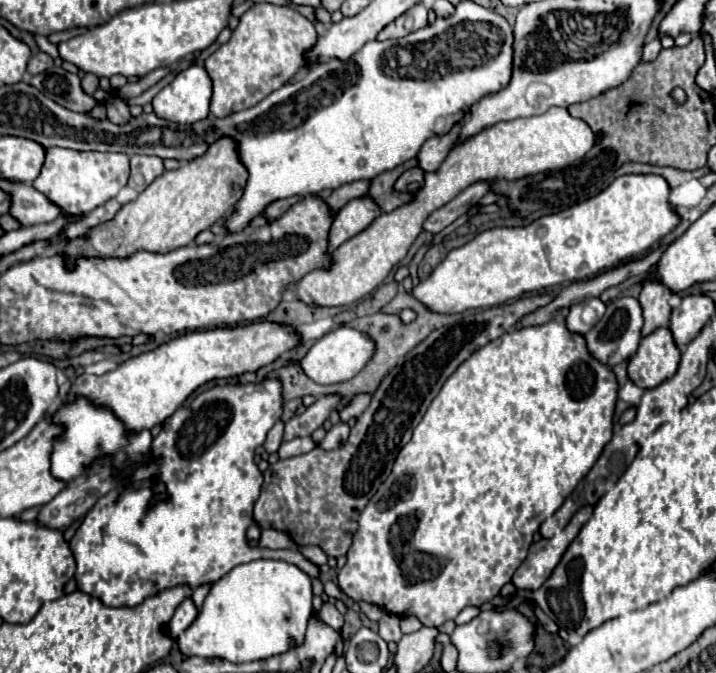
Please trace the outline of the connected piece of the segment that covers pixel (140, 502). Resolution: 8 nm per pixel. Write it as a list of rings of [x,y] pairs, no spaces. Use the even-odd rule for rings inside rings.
[[[266,378],[254,384],[238,382],[214,386],[200,392],[188,406],[180,406],[168,420],[164,420],[160,434],[152,442],[154,462],[142,464],[126,488],[118,486],[116,490],[102,496],[74,532],[70,548],[76,560],[74,578],[78,590],[88,596],[96,596],[104,606],[132,608],[166,588],[186,584],[194,590],[202,584],[214,584],[236,564],[257,559],[288,560],[316,578],[318,566],[306,560],[296,548],[273,550],[251,547],[246,538],[246,530],[254,520],[254,502],[262,488],[262,472],[254,464],[254,452],[264,444],[268,430],[282,418],[282,412],[282,382],[278,378]],[[152,478],[158,478],[166,484],[170,498],[160,502],[154,510],[148,510],[146,506]]]

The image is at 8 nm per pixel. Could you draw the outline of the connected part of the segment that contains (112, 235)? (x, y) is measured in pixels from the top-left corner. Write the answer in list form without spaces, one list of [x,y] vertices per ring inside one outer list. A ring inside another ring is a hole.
[[[220,138],[218,142],[214,142],[208,148],[208,152],[204,156],[194,158],[190,162],[182,162],[178,170],[166,170],[144,192],[140,192],[140,196],[134,202],[122,206],[112,220],[94,226],[88,234],[72,238],[58,252],[64,256],[68,268],[76,268],[76,260],[80,256],[84,256],[84,258],[128,258],[128,256],[142,252],[142,250],[146,250],[146,252],[170,252],[170,250],[188,246],[196,240],[196,236],[200,232],[208,230],[214,222],[226,218],[232,212],[232,206],[240,200],[240,196],[244,192],[246,180],[248,180],[248,172],[246,172],[246,168],[242,168],[242,164],[238,160],[238,150],[236,150],[234,140]]]

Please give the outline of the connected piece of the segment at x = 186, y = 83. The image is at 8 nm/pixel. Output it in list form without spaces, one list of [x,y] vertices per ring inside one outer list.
[[[204,66],[182,70],[152,100],[156,116],[180,124],[194,124],[208,116],[212,98],[212,80]]]

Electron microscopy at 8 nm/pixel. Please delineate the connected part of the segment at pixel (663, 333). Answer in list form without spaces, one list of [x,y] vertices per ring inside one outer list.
[[[658,328],[642,338],[636,354],[628,364],[628,378],[644,390],[656,388],[664,380],[672,378],[678,370],[680,350],[672,340],[668,328]]]

